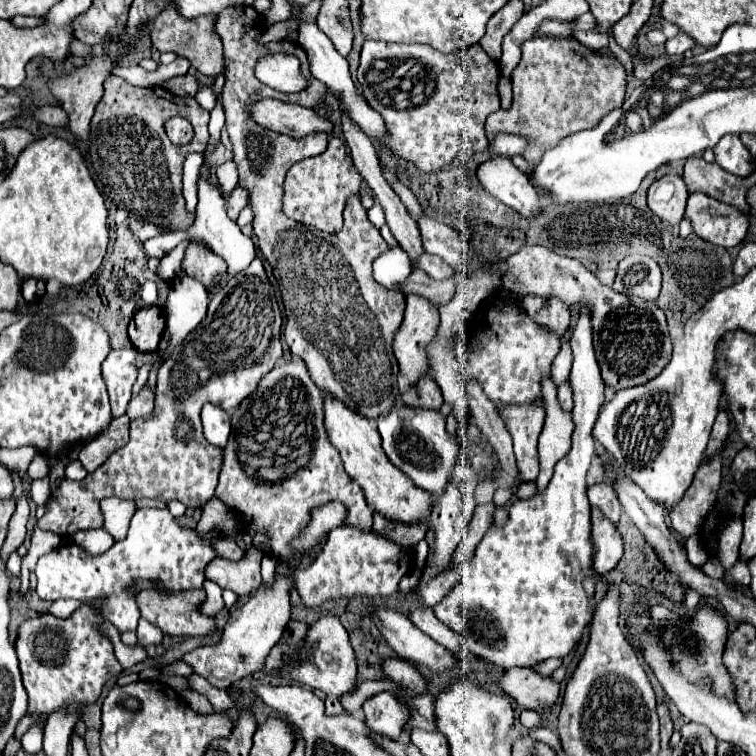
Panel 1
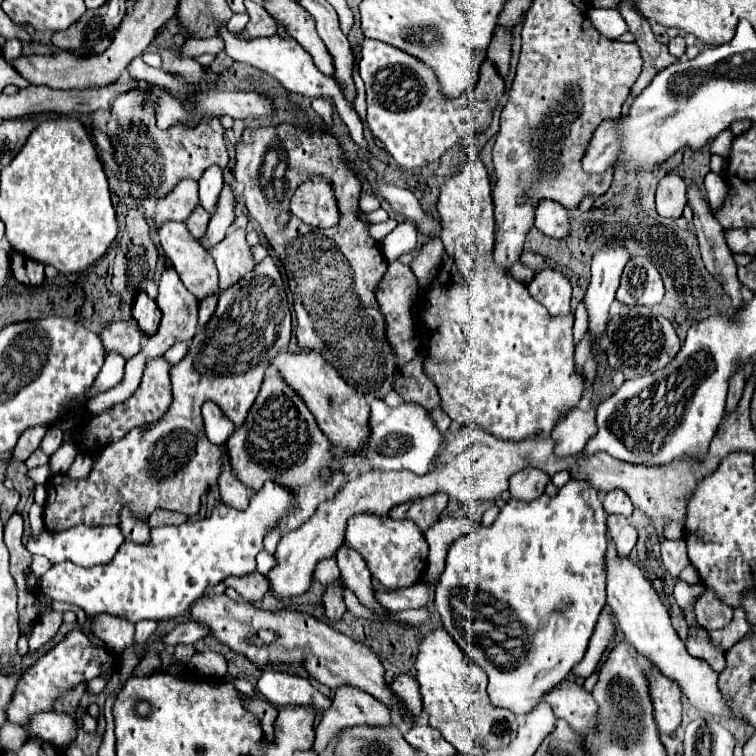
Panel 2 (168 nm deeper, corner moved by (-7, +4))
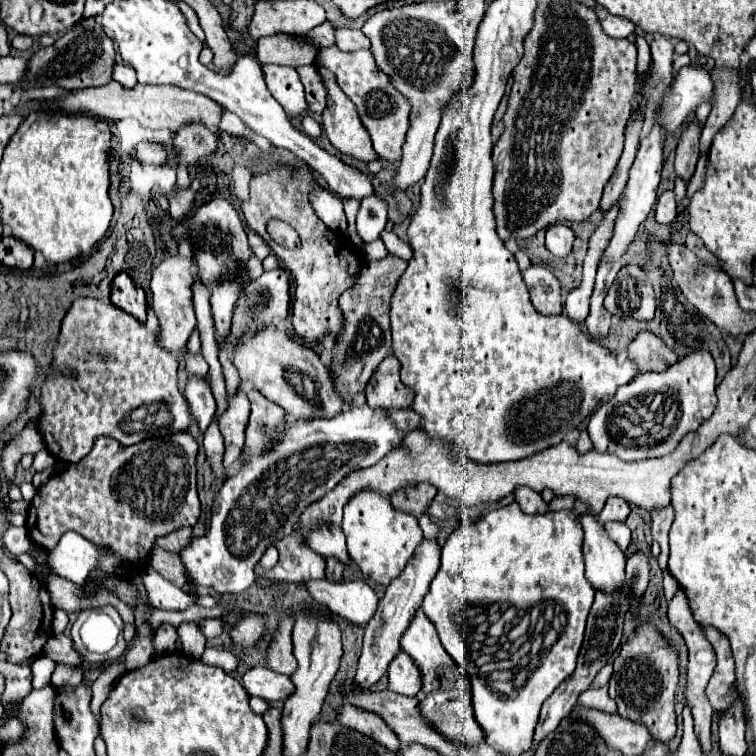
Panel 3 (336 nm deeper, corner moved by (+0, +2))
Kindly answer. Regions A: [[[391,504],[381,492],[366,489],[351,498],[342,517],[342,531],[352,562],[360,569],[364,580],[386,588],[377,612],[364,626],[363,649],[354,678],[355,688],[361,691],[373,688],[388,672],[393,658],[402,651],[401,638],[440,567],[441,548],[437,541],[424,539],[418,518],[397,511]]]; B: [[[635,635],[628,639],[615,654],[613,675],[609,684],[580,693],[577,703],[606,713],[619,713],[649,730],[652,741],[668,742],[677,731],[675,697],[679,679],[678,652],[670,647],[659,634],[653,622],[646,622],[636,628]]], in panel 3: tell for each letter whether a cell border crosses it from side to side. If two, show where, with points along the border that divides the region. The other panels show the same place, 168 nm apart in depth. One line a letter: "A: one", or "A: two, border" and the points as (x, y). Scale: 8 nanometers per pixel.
A: two, border (424, 539), (418, 545), (400, 574), (386, 588)
B: two, border (608, 685), (607, 693), (616, 702), (616, 712)

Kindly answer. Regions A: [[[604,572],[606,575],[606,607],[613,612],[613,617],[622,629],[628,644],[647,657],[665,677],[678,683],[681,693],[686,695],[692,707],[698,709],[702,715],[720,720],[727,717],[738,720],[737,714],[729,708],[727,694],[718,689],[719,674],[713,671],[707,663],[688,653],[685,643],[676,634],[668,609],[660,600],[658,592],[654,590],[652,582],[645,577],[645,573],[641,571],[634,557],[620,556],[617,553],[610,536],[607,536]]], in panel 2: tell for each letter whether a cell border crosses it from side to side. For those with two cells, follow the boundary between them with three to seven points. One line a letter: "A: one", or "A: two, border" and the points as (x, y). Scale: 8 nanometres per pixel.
A: one

